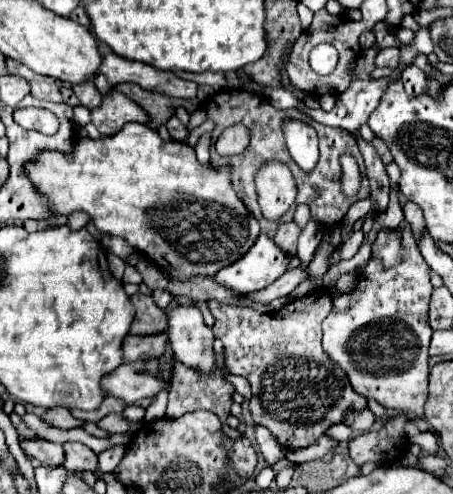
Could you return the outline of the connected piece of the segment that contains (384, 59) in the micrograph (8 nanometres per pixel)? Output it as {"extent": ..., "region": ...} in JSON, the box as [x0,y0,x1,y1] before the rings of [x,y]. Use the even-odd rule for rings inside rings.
{"extent":[376,47,400,69],"region":[[[386,47],[376,55],[376,67],[384,69],[396,69],[398,67],[398,59],[400,59],[400,49],[398,47]]]}

